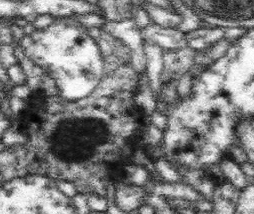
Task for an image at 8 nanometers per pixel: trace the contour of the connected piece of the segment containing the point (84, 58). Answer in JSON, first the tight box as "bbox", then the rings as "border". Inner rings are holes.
{"bbox":[20,17,106,100],"border":[[[57,17],[46,29],[35,30],[20,41],[26,57],[55,79],[58,93],[71,100],[89,95],[106,71],[97,44],[84,32],[84,27],[79,25],[72,18]]]}

